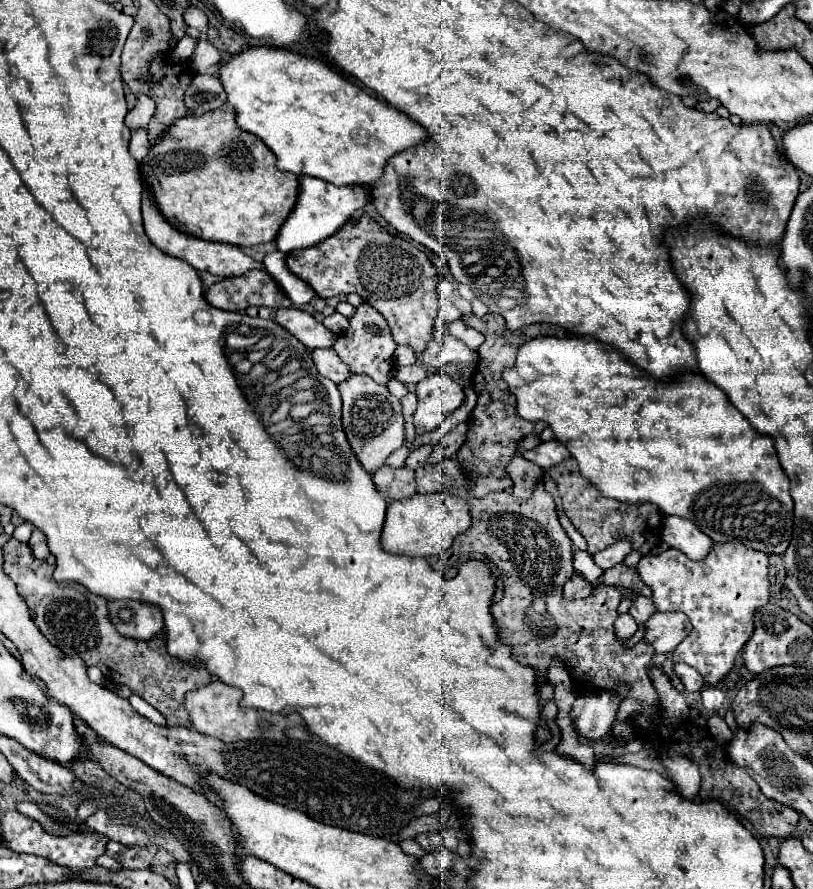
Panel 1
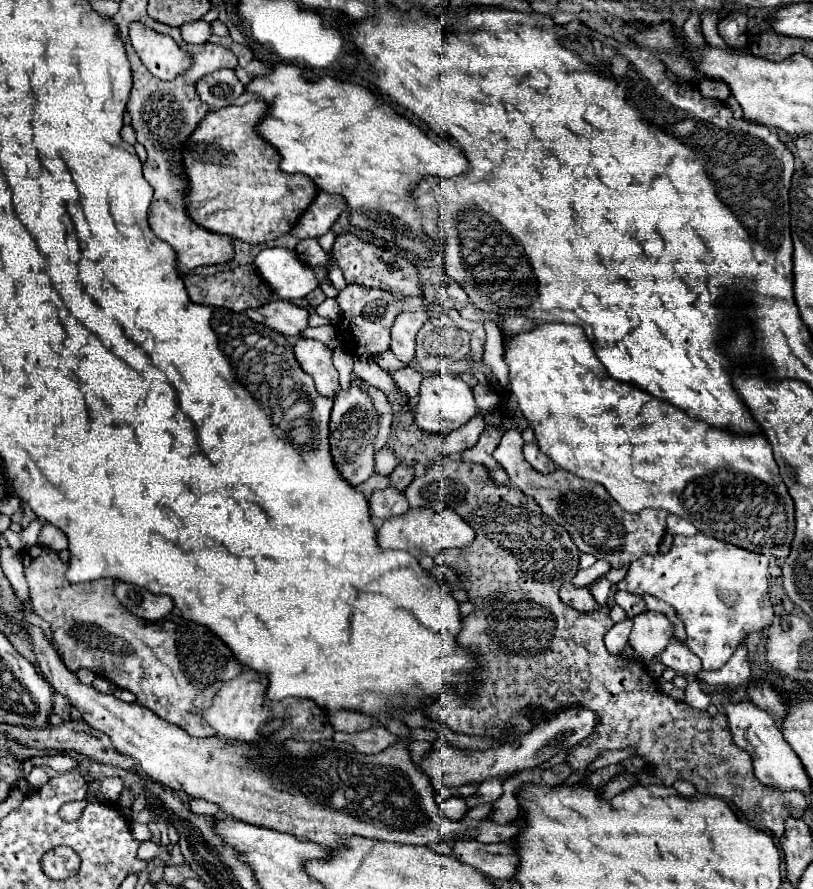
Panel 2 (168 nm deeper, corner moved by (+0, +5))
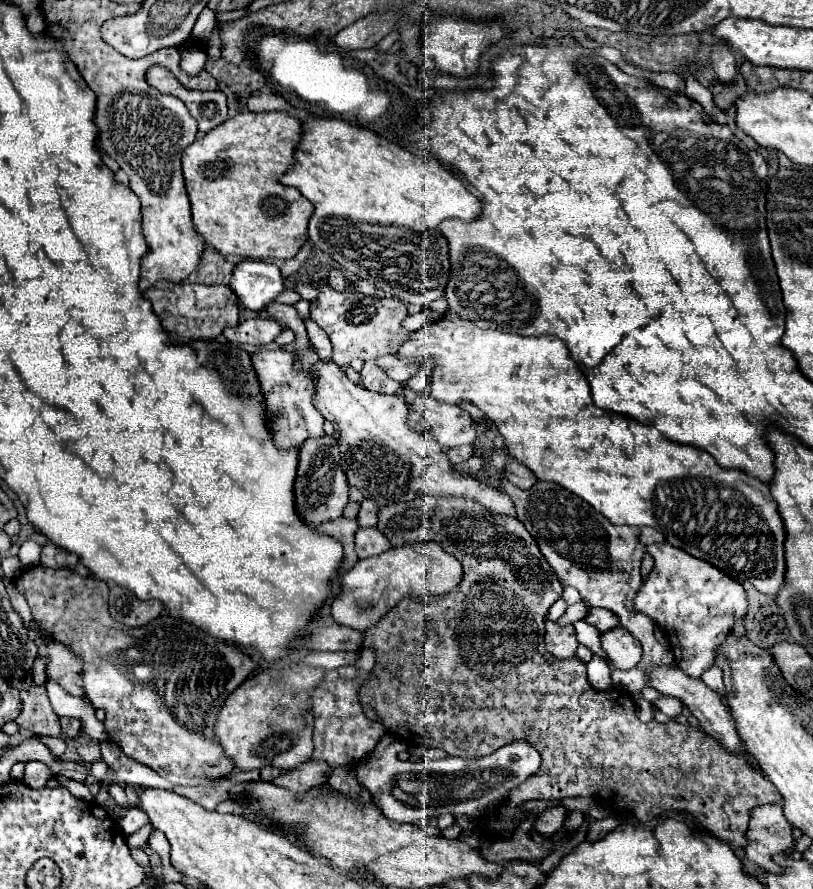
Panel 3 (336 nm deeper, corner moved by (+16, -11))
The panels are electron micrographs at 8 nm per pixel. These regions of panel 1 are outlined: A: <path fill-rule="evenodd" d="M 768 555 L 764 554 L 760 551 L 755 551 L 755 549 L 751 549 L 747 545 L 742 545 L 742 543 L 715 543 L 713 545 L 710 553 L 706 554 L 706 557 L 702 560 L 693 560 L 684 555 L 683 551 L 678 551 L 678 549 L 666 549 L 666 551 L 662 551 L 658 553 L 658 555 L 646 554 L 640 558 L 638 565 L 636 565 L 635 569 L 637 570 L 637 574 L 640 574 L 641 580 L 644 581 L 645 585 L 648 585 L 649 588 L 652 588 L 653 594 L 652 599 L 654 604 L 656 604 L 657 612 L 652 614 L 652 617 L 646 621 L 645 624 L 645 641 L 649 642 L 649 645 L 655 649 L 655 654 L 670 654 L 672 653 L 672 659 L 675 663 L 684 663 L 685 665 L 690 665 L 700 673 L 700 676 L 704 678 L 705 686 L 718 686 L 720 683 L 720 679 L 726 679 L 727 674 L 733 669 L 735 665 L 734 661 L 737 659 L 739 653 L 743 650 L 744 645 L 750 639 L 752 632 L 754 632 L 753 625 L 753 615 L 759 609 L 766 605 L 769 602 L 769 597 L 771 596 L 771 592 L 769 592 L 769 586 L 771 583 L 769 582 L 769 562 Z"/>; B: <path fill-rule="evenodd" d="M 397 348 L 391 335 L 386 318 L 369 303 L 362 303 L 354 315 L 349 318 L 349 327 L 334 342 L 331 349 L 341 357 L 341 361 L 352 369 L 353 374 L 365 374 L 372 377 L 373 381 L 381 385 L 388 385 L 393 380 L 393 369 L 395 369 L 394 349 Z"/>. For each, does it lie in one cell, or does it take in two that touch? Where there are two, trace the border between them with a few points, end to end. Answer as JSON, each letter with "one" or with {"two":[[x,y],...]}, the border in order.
{"A":{"two":[[657,612],[680,611],[687,617],[691,626],[689,633],[672,653]]},"B":"one"}

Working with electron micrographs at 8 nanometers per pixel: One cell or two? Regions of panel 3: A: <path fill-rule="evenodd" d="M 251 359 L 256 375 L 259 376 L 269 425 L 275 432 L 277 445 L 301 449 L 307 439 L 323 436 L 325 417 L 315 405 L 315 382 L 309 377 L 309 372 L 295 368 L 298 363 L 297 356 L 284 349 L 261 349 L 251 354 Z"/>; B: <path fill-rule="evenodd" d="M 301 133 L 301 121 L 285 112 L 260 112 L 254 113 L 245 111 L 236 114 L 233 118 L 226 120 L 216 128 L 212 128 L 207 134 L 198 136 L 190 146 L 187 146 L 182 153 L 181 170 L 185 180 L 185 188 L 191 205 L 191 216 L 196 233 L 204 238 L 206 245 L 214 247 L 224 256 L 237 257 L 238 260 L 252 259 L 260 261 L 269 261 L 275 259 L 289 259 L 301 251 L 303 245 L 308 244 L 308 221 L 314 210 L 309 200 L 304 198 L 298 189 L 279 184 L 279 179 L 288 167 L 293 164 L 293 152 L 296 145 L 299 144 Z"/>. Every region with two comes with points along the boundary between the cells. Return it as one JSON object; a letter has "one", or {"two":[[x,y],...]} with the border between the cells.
{"A":"one","B":"one"}

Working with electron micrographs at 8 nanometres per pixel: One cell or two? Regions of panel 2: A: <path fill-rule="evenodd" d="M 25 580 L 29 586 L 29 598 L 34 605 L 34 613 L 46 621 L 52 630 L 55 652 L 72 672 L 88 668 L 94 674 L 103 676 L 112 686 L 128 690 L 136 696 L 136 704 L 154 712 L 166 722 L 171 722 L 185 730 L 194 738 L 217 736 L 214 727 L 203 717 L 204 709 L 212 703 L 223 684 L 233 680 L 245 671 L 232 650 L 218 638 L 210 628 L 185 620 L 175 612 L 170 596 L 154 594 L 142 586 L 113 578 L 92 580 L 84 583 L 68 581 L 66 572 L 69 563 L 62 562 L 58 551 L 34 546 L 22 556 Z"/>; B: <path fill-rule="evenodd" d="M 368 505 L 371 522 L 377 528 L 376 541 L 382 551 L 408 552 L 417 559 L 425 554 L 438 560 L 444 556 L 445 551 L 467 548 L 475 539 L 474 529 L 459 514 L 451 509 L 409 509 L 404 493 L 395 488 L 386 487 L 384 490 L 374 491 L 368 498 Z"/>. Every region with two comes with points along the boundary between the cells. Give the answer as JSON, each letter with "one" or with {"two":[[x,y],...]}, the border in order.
{"A":{"two":[[116,582],[113,594],[132,614],[154,621],[174,611]]},"B":{"two":[[409,509],[401,515],[393,515],[387,518],[377,528]]}}

